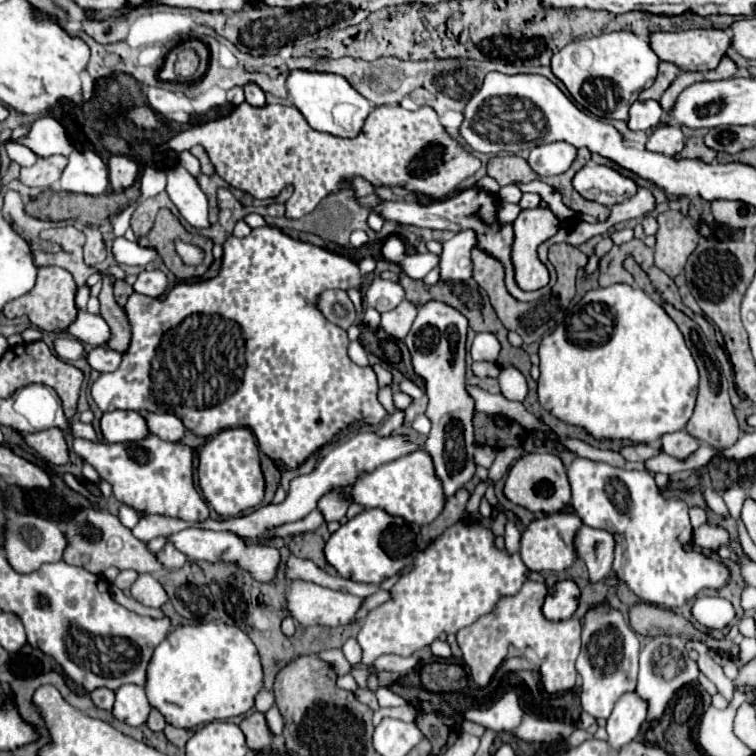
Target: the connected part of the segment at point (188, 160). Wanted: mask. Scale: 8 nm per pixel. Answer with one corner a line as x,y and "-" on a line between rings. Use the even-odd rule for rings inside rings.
183,151
181,155
179,155
179,161
181,161
181,165
193,175
193,177
197,177
201,171
199,171
199,161
189,153
189,151

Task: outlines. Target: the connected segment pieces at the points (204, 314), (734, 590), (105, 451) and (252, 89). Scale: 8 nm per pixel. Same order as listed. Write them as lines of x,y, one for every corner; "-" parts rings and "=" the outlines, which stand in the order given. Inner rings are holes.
269,225
253,229
251,235
243,237
243,239
231,235
223,245
223,265
221,265
221,271
217,277
207,279
207,281
197,281
197,283
177,283
173,289
169,289
169,297
153,299
153,297
133,293
127,299
125,313
127,313
131,329
133,329
131,345
123,353
123,361
121,361
117,371
99,375
99,379
91,387
91,395
103,413
117,411
117,409
143,411
143,413
173,413
197,437
211,437
217,431
223,431
229,427
249,427
259,443
259,449
267,457
271,457
273,461
283,461
287,467
295,469
309,455
317,453
323,445
327,445
335,437
335,433
345,429
349,423
363,421
367,425
379,425
387,417
387,411
377,401
377,379
375,379
373,369
369,365
359,367
349,359
347,333
343,329
339,329
337,325
329,323
321,315
321,311
317,309
317,295
319,293
323,293
325,289
349,289
349,287
361,289
363,275
361,275
357,263
353,263
351,259
347,259
343,255
337,255
337,253
331,253
327,249
291,239
291,237
283,235
277,227
269,227
=
727,561
727,567
729,567
729,571
731,571
731,581
725,585
725,587
721,587
721,589
713,589
713,591
703,591
701,595
719,595
719,597
725,597
725,599
729,599
731,603
737,603
739,601
739,595
741,595
741,591
743,591
743,579
741,579
741,573
739,573
739,567
737,565
733,565
731,561
=
149,435
137,443
93,443
75,439
73,451
113,487
113,495
135,511
167,515
183,521
205,521
209,507
193,487
193,453
187,445
169,443
=
249,81
249,83
243,85
243,89
245,89
245,101
249,105
253,105
253,107
265,107
267,105
265,93
263,93
263,89
257,83
251,83

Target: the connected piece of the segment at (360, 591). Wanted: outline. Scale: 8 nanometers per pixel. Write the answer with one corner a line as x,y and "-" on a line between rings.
289,555
289,559
285,561
285,577
313,581
321,587
353,593
361,599
379,591
379,587
371,585
371,583
355,583
355,581
347,581
343,577
331,577
329,573
323,573
323,569
319,569
311,559
303,559
303,557
297,557
297,555

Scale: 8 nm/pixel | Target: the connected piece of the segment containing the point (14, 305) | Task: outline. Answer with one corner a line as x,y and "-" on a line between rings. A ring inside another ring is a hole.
41,267
37,273
37,281
35,287
31,289
31,293
27,293
27,297
21,297
19,303
17,299
7,303
3,313
9,319
17,317
17,309
21,309
29,321
39,327
41,331
49,331
49,333
67,333
67,327
75,321
77,317
77,307
75,307
75,291
77,285
73,281
73,275
61,267

